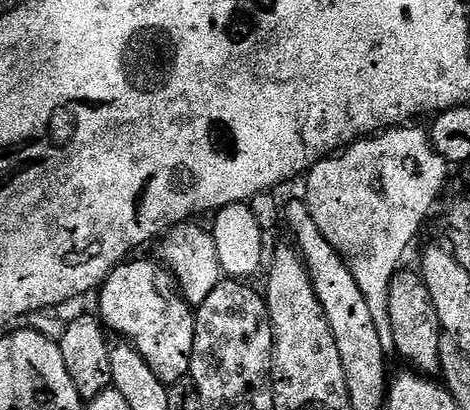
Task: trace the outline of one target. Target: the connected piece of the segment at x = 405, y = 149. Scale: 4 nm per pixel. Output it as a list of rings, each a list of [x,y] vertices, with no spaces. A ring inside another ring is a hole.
[[[394,126],[378,135],[361,138],[339,154],[324,157],[312,167],[304,180],[304,199],[310,215],[324,238],[343,257],[364,294],[382,350],[388,358],[396,353],[389,312],[390,282],[399,271],[400,262],[425,222],[428,212],[437,202],[450,171],[448,162],[435,152],[429,133],[425,129],[423,131],[412,127],[416,126]]]

